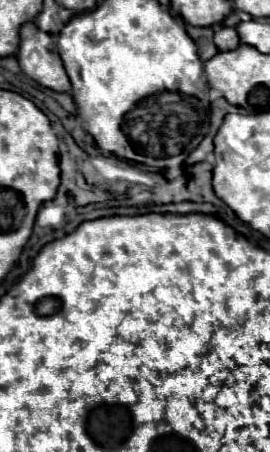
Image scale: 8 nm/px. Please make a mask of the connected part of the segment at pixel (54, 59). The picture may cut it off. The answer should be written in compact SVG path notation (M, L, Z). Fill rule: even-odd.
M33 22L23 24L17 60L21 70L37 84L55 92L69 92L69 76L63 68L63 62L50 35L41 32Z

